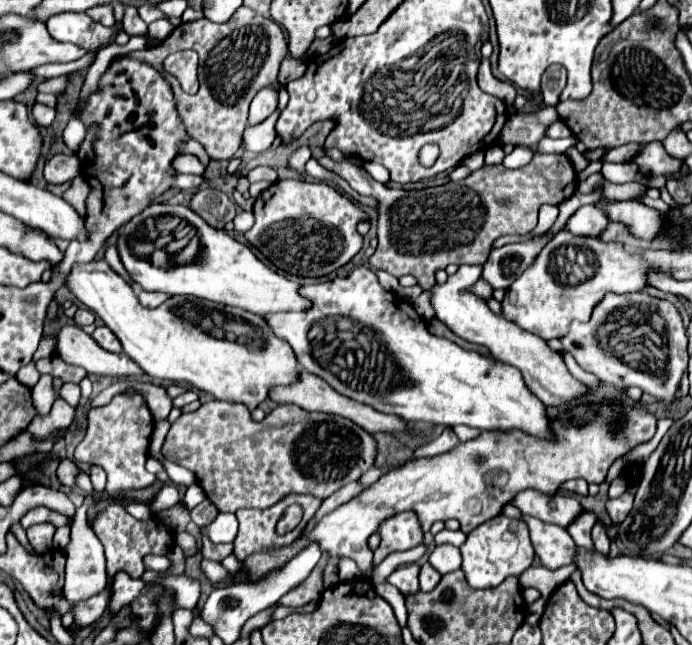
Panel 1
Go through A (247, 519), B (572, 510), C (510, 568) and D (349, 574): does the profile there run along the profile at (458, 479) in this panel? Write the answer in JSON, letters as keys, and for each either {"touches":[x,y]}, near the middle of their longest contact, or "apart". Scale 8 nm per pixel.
{"A":{"touches":[272,547]},"B":{"touches":[535,489]},"C":{"touches":[483,522]},"D":{"touches":[347,559]}}

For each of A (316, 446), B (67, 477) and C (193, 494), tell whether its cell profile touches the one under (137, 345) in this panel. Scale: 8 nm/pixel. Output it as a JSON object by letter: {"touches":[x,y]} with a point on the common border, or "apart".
{"A":{"touches":[233,402]},"B":"apart","C":"apart"}

